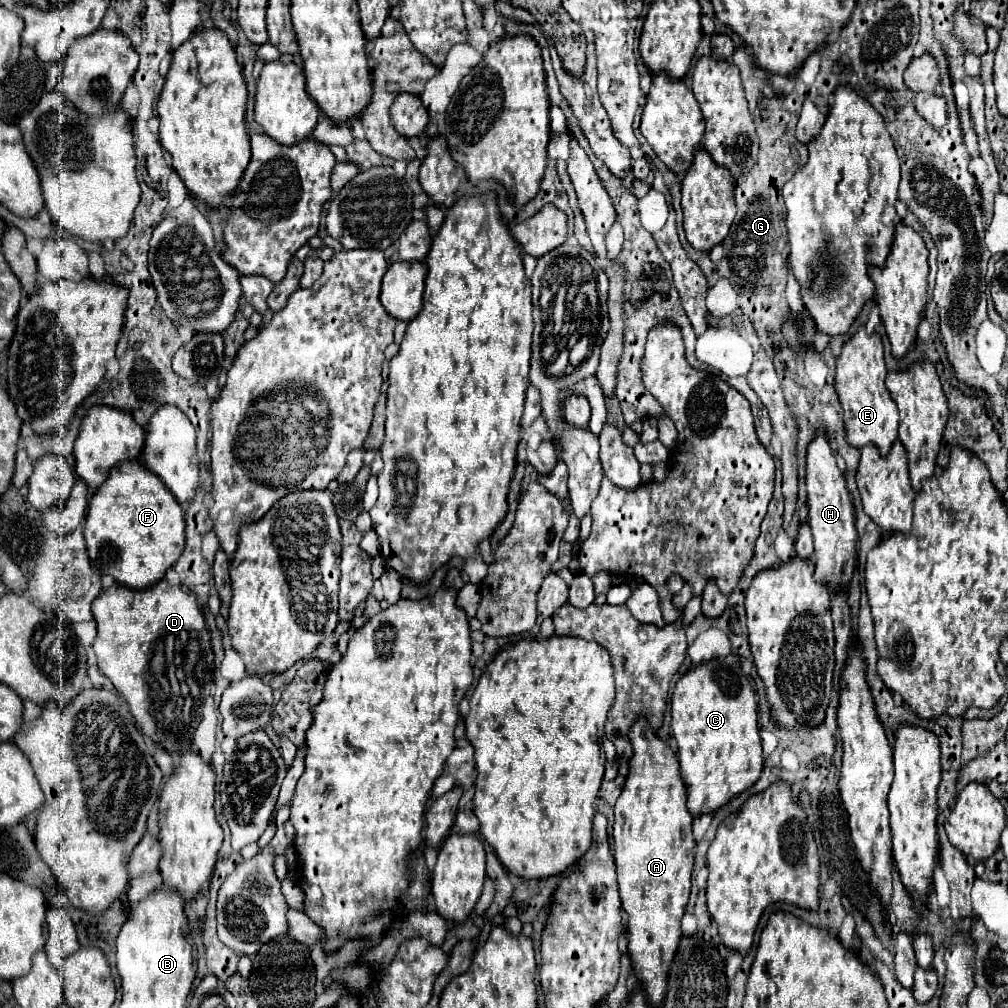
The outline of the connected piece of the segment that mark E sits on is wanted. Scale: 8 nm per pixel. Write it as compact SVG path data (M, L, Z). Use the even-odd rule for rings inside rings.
M860 326L856 334L848 342L844 342L840 356L836 358L836 392L844 410L848 442L856 448L876 444L882 456L888 454L892 442L898 436L898 410L884 380L886 364L882 338L878 332L868 334L866 326Z

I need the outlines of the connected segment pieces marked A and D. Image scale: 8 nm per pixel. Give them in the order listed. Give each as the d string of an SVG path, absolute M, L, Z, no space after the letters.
M638 718L632 724L628 738L632 742L634 754L630 758L630 768L628 768L622 794L614 804L614 814L616 814L616 822L612 830L614 862L616 862L622 908L628 914L628 934L630 934L628 954L632 958L636 976L648 994L648 1002L658 1006L666 994L666 976L682 936L680 918L684 914L684 908L690 896L690 878L692 878L694 848L696 848L696 840L692 834L694 816L686 808L684 782L680 782L678 758L670 748L670 744L652 730L646 718Z
M164 578L144 590L114 584L104 588L92 602L92 614L98 626L94 652L100 672L110 678L114 688L120 692L146 738L168 752L184 750L188 742L192 742L196 726L202 720L202 704L210 696L208 684L214 670L210 638L196 598L192 598L184 586L172 586Z

